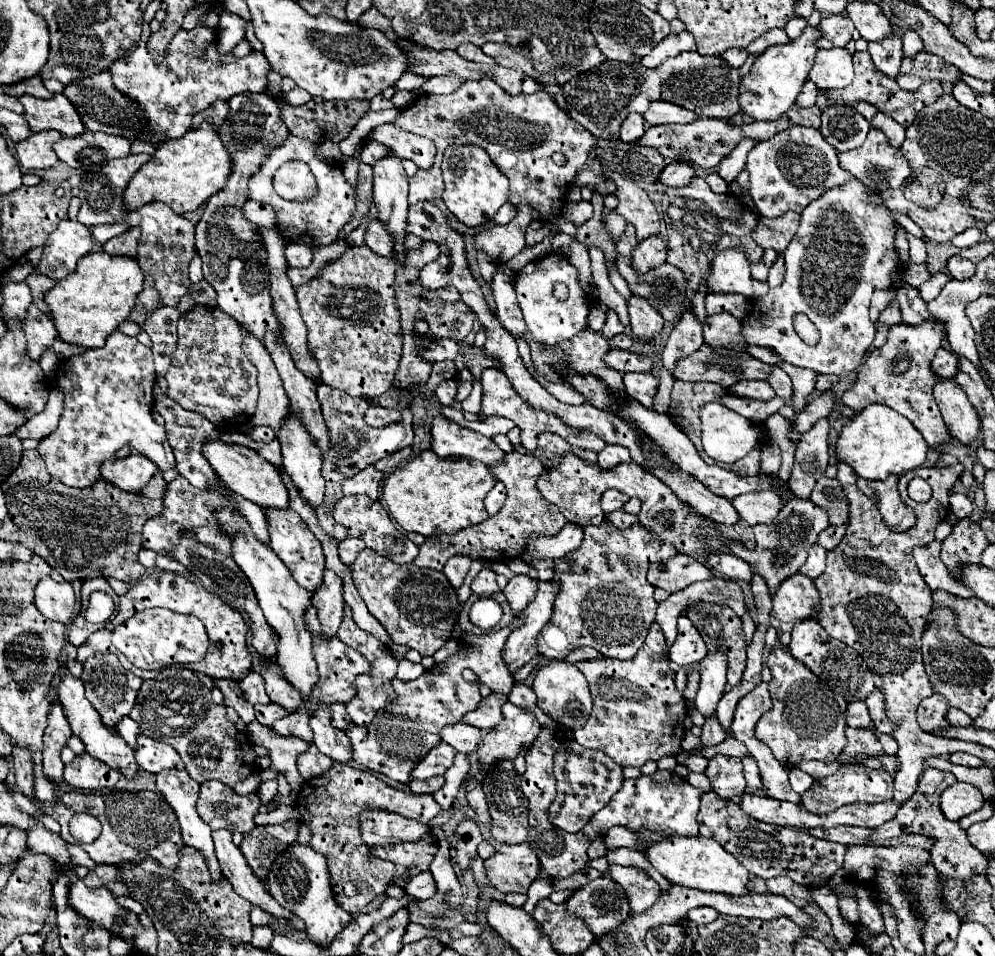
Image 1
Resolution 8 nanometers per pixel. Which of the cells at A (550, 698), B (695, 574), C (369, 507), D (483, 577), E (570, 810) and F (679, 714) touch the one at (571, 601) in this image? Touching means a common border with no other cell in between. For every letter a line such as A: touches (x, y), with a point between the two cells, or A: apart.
A: touches (555, 659)
B: touches (654, 562)
C: apart
D: apart
E: apart
F: touches (636, 652)

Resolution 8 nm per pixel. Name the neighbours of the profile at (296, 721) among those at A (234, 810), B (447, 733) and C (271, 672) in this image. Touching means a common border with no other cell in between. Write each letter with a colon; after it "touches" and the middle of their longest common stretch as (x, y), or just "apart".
A: apart
B: apart
C: touches (297, 709)

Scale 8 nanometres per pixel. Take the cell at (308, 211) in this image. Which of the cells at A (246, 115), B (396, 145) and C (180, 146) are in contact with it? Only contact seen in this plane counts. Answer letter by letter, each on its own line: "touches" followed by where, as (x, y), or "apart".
A: touches (262, 164)
B: apart
C: apart

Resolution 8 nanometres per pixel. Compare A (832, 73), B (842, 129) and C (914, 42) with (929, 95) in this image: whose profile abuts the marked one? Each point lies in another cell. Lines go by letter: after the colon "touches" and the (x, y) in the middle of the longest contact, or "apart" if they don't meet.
A: touches (850, 82)
B: touches (843, 104)
C: apart

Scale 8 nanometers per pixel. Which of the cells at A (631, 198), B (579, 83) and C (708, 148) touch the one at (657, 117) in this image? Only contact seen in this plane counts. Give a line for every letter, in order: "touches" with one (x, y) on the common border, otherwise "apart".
A: apart
B: touches (673, 104)
C: touches (676, 123)

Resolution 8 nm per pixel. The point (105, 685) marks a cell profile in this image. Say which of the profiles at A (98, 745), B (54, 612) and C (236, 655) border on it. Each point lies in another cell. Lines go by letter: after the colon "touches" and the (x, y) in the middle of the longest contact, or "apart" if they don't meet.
A: touches (94, 708)
B: apart
C: touches (118, 660)

